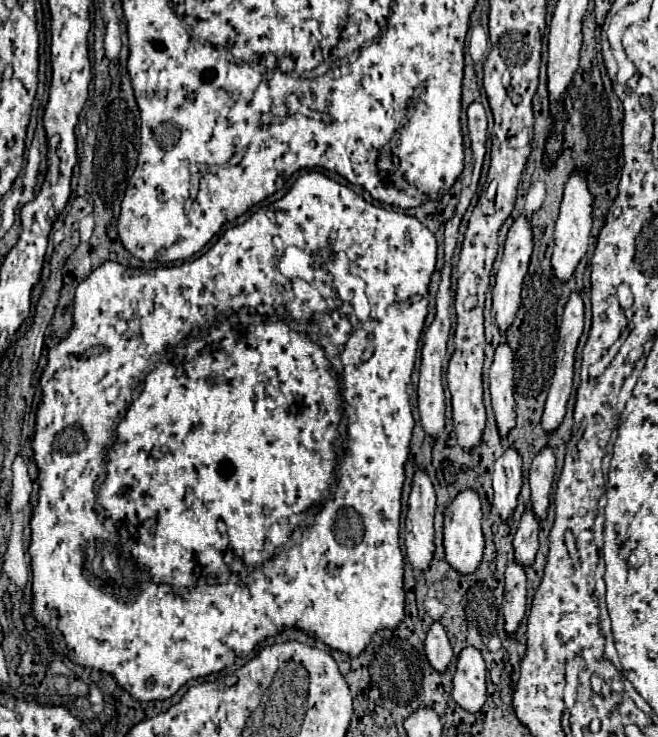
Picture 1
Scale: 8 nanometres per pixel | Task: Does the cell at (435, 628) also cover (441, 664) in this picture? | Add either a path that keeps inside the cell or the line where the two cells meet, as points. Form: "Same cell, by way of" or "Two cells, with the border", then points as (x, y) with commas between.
Same cell, by way of (442, 639)

